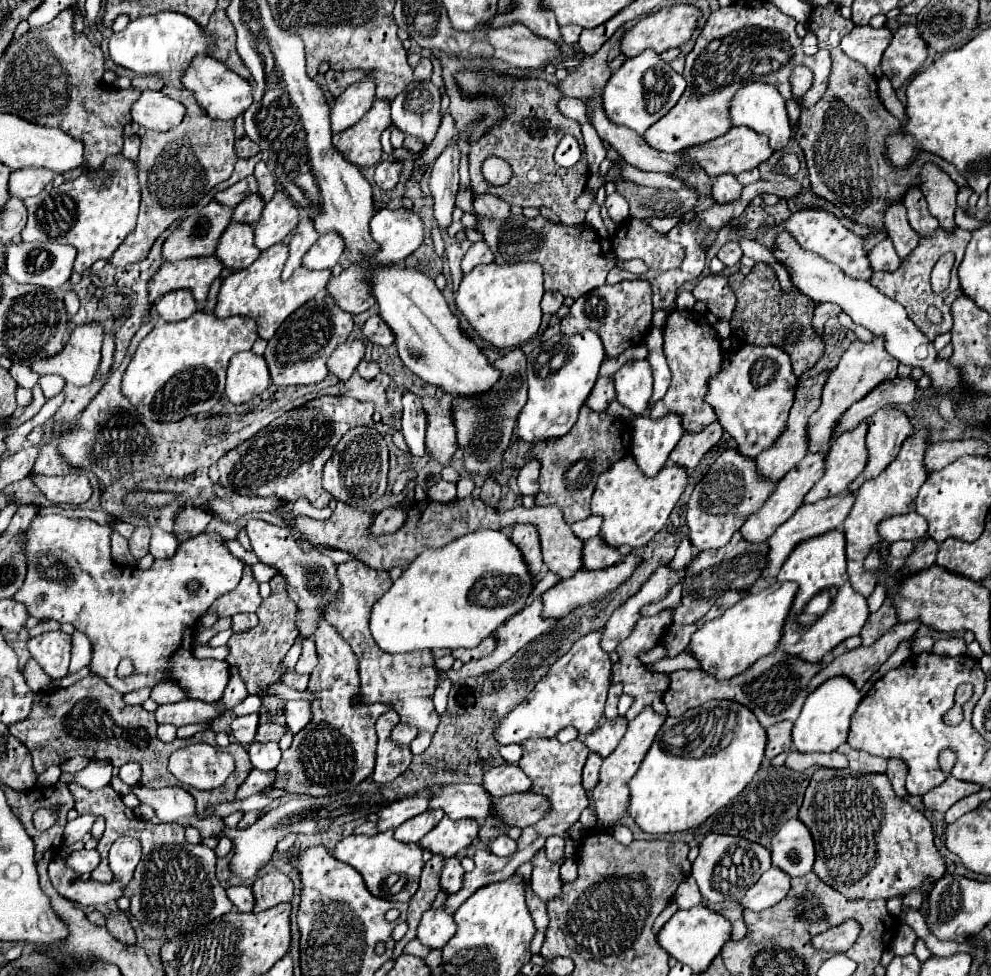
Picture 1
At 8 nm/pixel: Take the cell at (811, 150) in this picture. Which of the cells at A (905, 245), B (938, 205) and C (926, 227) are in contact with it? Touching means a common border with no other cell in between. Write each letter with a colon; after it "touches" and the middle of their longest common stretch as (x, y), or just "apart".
A: touches (884, 213)
B: touches (921, 174)
C: touches (907, 190)

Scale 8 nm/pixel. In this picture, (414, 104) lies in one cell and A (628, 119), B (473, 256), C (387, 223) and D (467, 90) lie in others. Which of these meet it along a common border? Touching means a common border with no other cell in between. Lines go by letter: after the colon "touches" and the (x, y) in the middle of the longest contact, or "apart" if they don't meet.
A: apart
B: apart
C: apart
D: apart

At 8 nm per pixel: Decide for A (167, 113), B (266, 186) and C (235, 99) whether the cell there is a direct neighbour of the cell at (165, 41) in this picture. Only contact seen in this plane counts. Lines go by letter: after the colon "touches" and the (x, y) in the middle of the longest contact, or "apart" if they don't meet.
A: apart
B: apart
C: touches (192, 57)

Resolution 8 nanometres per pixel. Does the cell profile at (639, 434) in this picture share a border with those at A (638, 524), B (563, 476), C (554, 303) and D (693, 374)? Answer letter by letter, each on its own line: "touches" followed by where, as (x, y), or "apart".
A: touches (642, 472)
B: touches (631, 436)
C: apart
D: touches (666, 415)

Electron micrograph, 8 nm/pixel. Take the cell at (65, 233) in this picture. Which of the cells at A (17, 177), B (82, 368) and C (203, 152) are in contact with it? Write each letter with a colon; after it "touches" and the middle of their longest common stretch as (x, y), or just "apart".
A: touches (34, 195)
B: apart
C: touches (137, 214)

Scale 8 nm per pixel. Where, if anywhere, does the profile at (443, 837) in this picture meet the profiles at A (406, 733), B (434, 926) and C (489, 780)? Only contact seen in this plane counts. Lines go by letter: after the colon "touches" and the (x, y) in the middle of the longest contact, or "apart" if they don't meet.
A: apart
B: apart
C: apart

